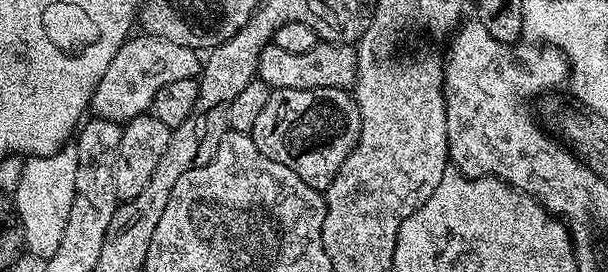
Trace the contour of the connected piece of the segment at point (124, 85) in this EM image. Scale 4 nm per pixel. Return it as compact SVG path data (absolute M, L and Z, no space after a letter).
M148 33L140 34L126 39L119 53L111 57L111 65L107 65L107 73L103 73L103 81L99 81L93 94L91 111L96 118L110 119L112 123L124 125L136 115L146 114L152 108L155 93L159 93L163 85L192 79L200 72L203 63L194 48L175 45L175 41Z

